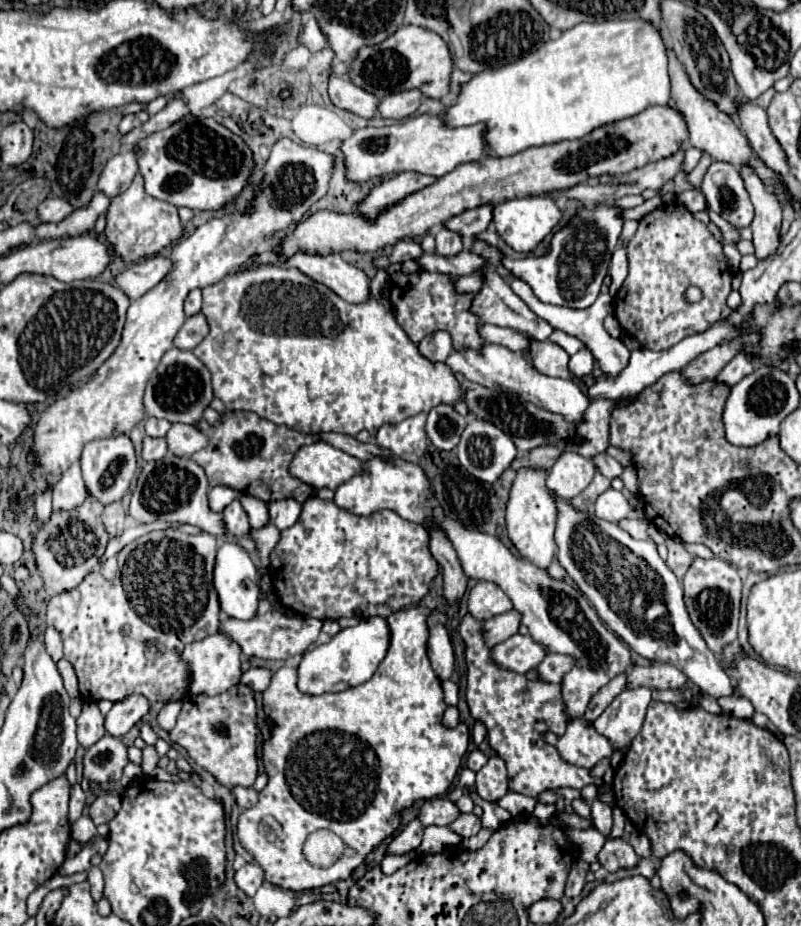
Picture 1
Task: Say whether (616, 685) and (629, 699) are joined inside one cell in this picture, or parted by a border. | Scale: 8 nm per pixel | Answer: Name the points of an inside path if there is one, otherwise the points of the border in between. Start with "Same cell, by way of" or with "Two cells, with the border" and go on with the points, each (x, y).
Two cells, with the border (592, 723), (605, 711), (605, 708), (607, 708), (607, 706), (611, 704), (613, 698), (616, 698), (625, 689)

